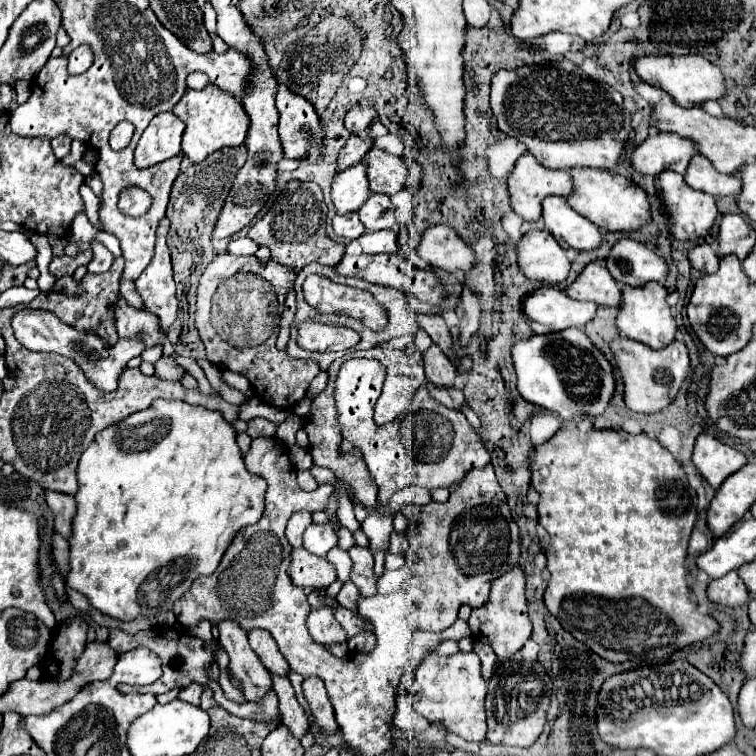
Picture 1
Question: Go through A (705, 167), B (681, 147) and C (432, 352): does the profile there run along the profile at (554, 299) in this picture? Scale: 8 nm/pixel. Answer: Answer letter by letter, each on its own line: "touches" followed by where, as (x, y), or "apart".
A: apart
B: apart
C: apart

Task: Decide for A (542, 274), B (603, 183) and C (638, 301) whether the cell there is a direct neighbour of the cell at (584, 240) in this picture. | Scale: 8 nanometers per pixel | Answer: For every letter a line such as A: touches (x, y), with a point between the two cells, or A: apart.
A: touches (554, 238)
B: touches (583, 215)
C: apart

